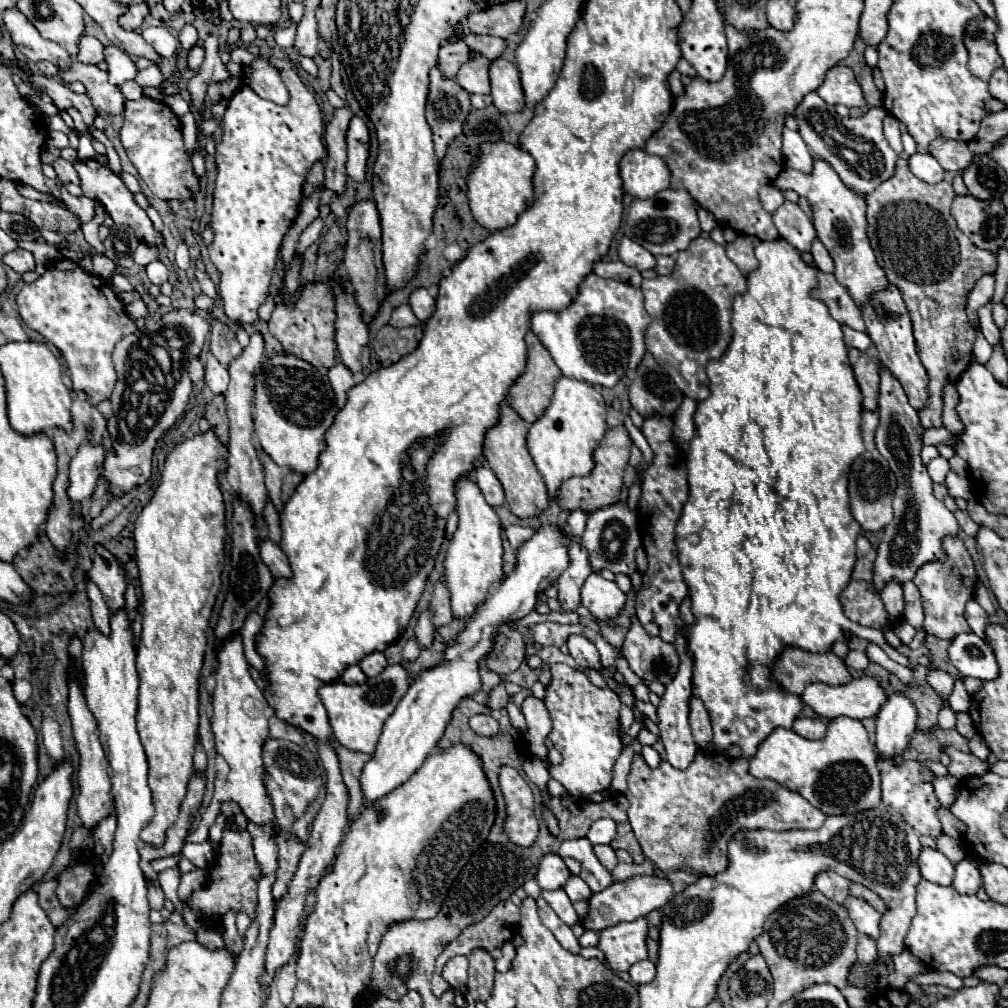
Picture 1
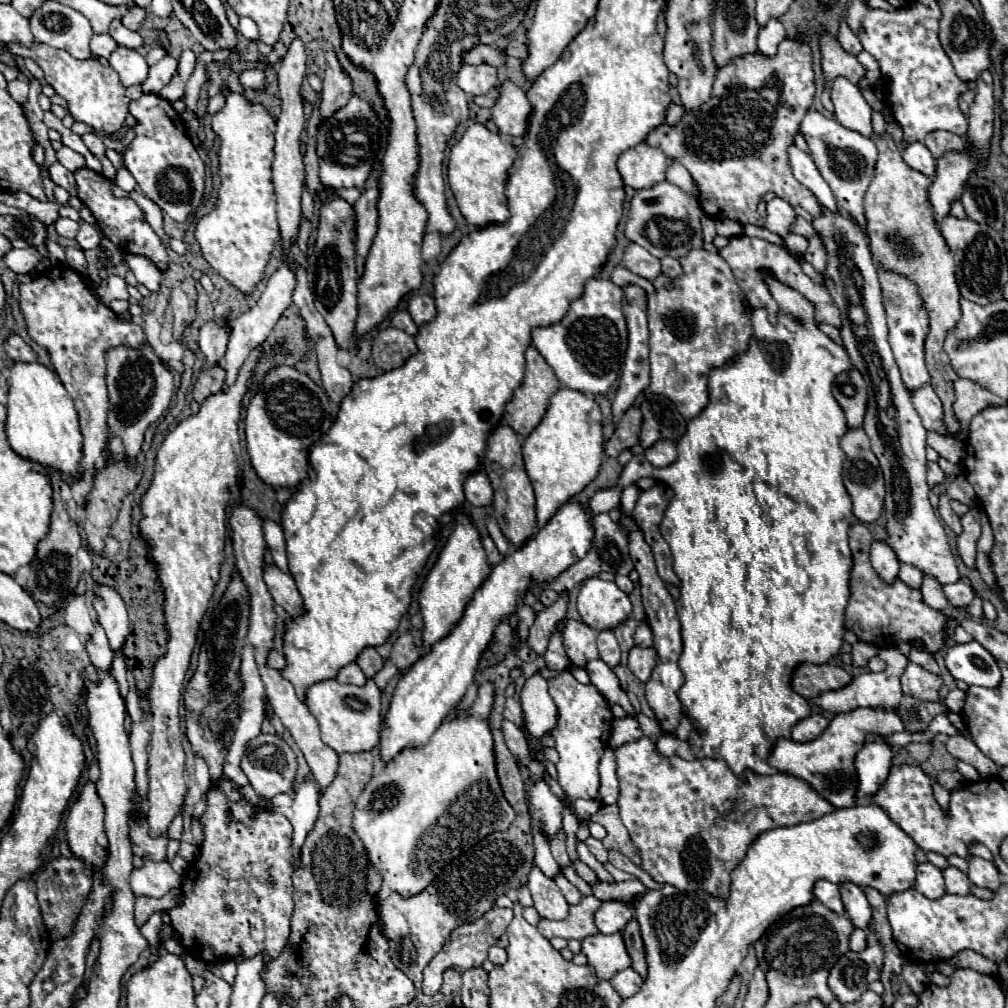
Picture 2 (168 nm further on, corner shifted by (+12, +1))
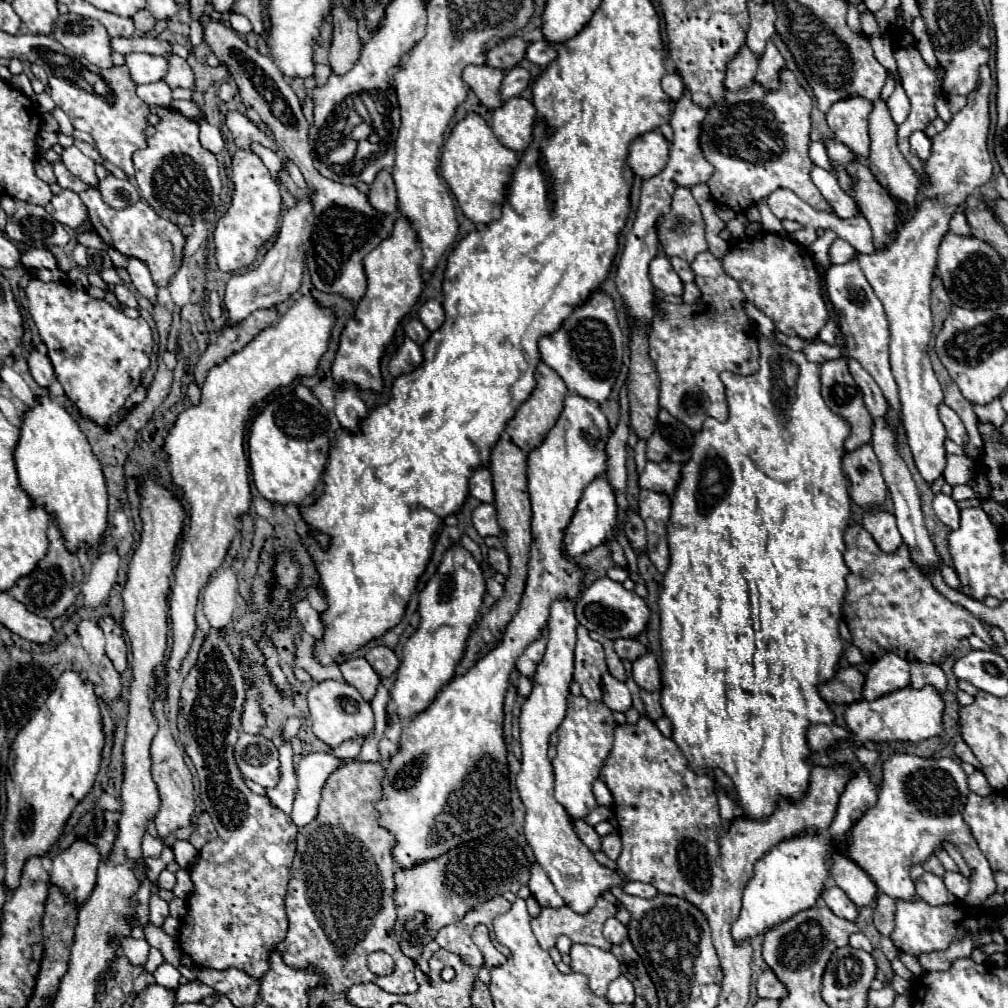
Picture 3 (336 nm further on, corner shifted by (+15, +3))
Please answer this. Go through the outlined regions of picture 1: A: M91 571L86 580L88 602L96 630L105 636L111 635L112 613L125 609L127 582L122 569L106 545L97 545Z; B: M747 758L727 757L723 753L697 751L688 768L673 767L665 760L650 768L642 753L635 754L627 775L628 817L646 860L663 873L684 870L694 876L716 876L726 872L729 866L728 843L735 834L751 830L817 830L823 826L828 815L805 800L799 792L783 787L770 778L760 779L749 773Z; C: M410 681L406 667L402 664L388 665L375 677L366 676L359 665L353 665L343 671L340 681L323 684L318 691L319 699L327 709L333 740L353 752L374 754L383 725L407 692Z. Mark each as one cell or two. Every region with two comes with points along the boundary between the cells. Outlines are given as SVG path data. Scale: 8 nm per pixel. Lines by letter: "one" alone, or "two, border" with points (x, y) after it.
A: two, border (88, 579), (98, 588), (111, 613)
B: one
C: two, border (368, 677), (364, 683), (349, 684), (340, 681)

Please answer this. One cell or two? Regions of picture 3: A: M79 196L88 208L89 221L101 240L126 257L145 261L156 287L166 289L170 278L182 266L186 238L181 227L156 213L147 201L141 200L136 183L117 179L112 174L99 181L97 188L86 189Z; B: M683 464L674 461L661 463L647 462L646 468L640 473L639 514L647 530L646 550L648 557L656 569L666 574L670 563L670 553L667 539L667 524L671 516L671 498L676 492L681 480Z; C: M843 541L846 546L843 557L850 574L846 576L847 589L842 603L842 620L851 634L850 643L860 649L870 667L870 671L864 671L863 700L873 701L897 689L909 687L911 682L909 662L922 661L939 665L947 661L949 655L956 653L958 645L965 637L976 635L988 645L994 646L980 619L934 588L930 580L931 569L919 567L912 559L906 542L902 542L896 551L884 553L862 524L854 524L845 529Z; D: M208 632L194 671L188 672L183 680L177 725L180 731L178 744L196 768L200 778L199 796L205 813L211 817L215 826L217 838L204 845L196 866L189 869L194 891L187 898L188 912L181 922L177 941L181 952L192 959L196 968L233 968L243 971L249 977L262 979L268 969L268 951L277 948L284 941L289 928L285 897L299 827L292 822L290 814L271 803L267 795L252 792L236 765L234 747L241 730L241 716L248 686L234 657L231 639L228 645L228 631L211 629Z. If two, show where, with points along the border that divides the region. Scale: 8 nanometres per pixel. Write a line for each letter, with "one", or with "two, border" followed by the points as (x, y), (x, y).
A: two, border (97, 187), (102, 199), (114, 209), (126, 207), (140, 200)
B: two, border (641, 489), (646, 488), (656, 492), (663, 492), (671, 497)
C: two, border (909, 661), (894, 652), (886, 652), (869, 664)
D: one

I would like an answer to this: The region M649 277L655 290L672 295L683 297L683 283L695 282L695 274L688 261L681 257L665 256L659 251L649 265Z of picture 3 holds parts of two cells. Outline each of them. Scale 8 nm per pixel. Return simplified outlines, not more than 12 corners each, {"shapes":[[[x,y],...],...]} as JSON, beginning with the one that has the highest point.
{"shapes":[[[659,251],[649,265],[655,290],[683,297],[683,282]],[[671,257],[672,268],[683,283],[695,282],[695,274],[688,261]]]}

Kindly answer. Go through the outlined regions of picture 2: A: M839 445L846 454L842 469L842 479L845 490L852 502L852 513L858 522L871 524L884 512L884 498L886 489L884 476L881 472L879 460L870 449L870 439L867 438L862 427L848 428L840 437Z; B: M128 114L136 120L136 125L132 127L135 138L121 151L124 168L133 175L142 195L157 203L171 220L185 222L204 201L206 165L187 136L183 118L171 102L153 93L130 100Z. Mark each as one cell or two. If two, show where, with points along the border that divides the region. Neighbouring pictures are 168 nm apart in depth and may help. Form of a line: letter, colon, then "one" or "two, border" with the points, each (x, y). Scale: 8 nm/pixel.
A: one
B: one

